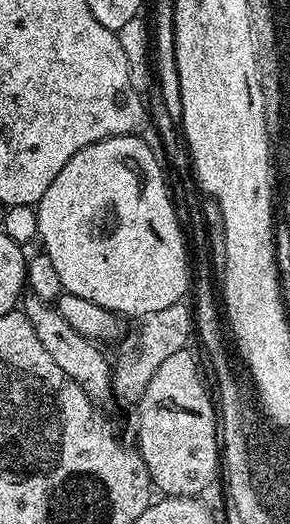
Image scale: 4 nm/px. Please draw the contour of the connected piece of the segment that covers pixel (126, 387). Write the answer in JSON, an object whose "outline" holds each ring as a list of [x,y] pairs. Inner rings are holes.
{"outline":[[[181,302],[174,306],[166,306],[166,310],[158,310],[150,314],[143,321],[140,333],[136,336],[136,345],[121,358],[115,361],[114,371],[112,373],[112,387],[115,395],[124,400],[139,401],[140,395],[146,390],[150,378],[154,378],[154,370],[162,366],[170,354],[178,354],[189,343],[188,335],[192,336],[194,332],[193,313],[190,311],[187,303]]]}

